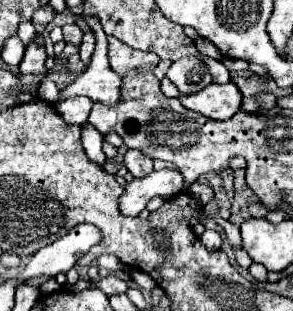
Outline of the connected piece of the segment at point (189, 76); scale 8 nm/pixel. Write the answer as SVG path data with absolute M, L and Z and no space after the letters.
M193 55L175 61L167 71L167 79L179 89L181 95L197 93L211 83L211 75L205 63Z

